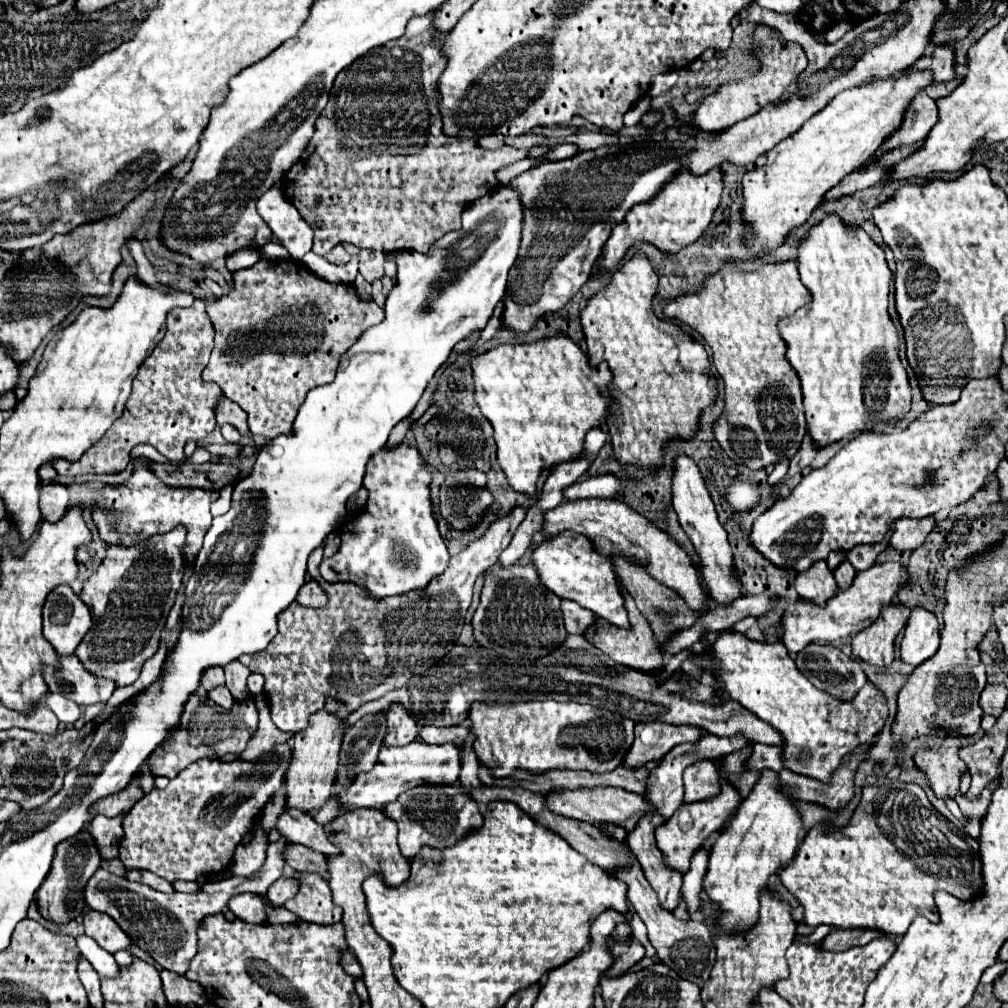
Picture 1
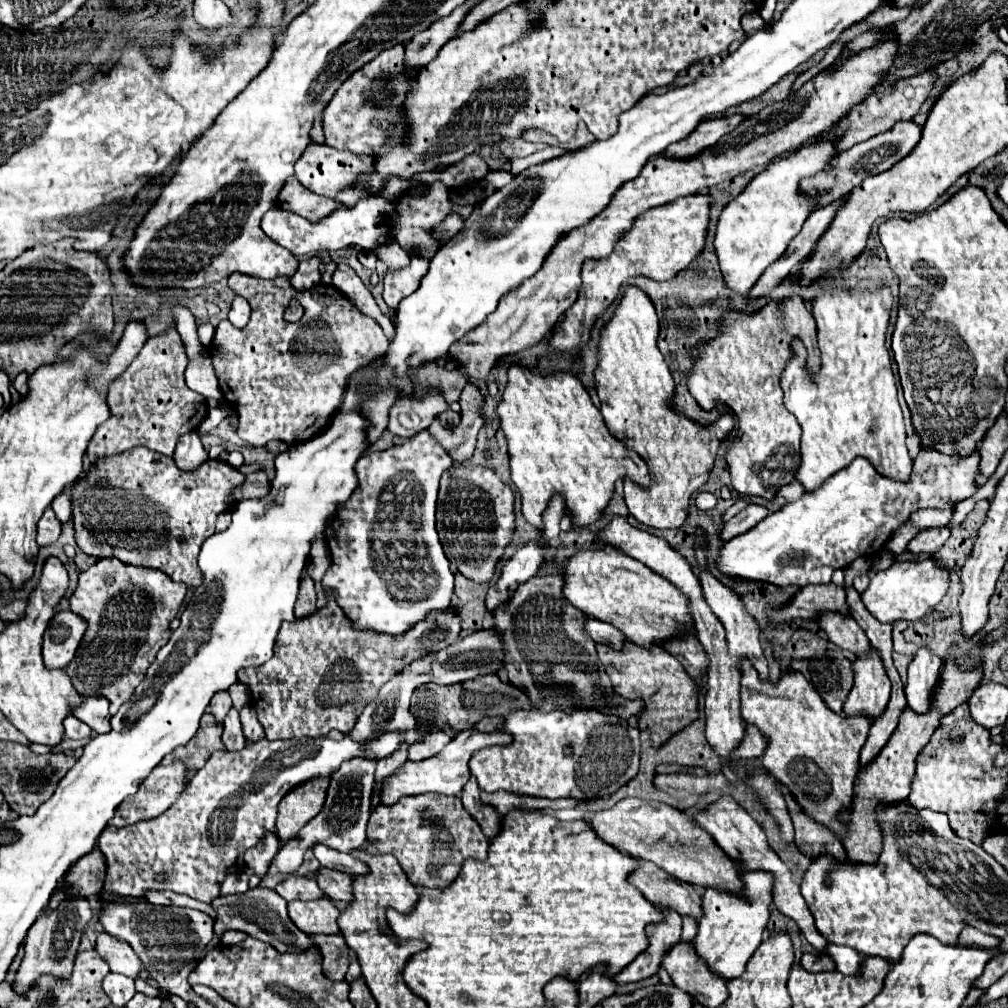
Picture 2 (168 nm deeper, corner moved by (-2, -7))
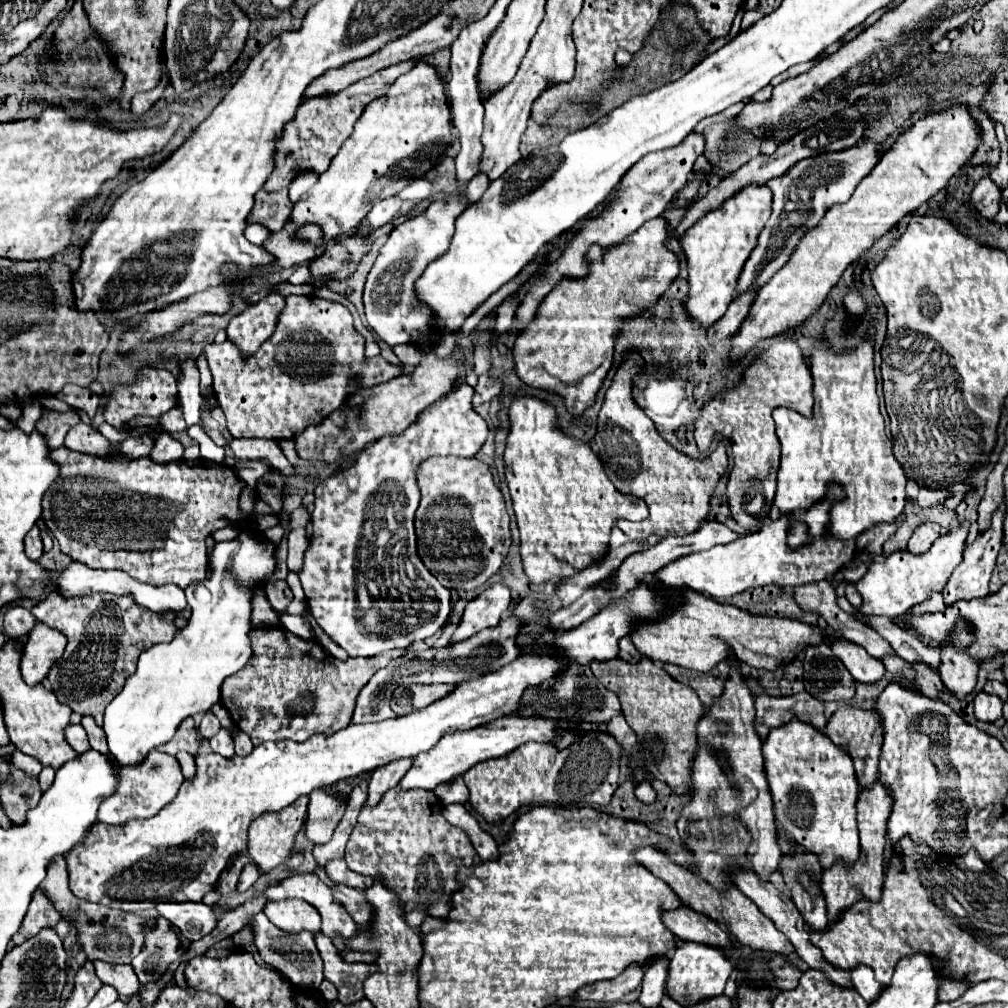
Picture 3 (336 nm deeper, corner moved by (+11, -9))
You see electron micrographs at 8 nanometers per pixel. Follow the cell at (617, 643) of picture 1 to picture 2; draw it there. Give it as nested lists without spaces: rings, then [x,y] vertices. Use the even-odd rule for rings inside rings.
[[[626,642],[622,652],[610,650],[602,644],[596,646],[598,658],[610,676],[614,690],[628,700],[642,700],[642,714],[640,714],[640,730],[650,730],[650,740],[654,748],[660,748],[668,742],[674,734],[684,730],[690,722],[698,720],[698,686],[686,674],[682,664],[670,656],[662,646],[642,648],[632,642]]]

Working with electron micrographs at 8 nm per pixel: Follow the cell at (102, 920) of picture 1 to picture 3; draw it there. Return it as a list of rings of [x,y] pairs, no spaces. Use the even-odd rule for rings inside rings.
[[[95,960],[95,970],[97,976],[103,984],[111,984],[119,996],[123,998],[131,998],[133,994],[139,992],[139,980],[133,972],[133,966],[129,964],[109,964],[103,960]]]

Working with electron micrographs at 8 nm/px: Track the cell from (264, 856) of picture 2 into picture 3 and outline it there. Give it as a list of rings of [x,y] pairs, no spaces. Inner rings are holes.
[[[249,862],[249,864],[241,870],[241,878],[239,878],[237,890],[239,890],[239,892],[249,890],[249,888],[257,882],[257,878],[259,878],[259,876],[261,876],[261,872],[257,870],[257,866],[253,866],[253,862]]]

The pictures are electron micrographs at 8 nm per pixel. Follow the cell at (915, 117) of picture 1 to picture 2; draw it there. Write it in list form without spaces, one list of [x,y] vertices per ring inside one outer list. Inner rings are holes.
[[[910,120],[898,122],[888,132],[882,132],[882,134],[878,134],[878,136],[866,140],[866,142],[860,142],[860,144],[852,146],[850,150],[840,152],[840,156],[834,156],[834,160],[830,160],[830,168],[822,170],[814,176],[802,178],[798,190],[800,190],[802,196],[808,196],[808,198],[818,196],[818,206],[816,208],[828,206],[828,204],[844,198],[846,194],[850,194],[854,188],[858,188],[870,174],[880,174],[880,172],[892,168],[904,156],[908,156],[912,152],[912,148],[918,144],[920,136],[922,136],[920,126],[916,126],[914,122],[910,122]]]

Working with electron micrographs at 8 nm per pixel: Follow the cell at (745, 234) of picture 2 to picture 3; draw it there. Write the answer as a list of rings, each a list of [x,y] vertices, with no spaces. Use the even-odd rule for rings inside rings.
[[[745,186],[733,198],[727,198],[721,210],[711,210],[683,234],[681,242],[689,262],[687,310],[691,318],[711,326],[727,312],[727,306],[733,300],[733,290],[737,288],[737,278],[753,252],[753,246],[757,246],[757,234],[769,220],[771,202],[773,192],[769,186]]]

